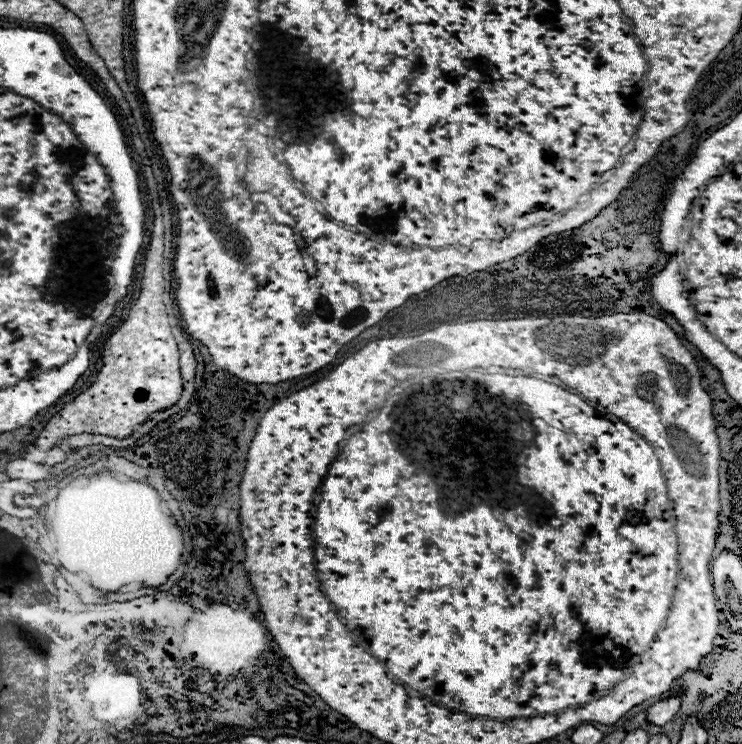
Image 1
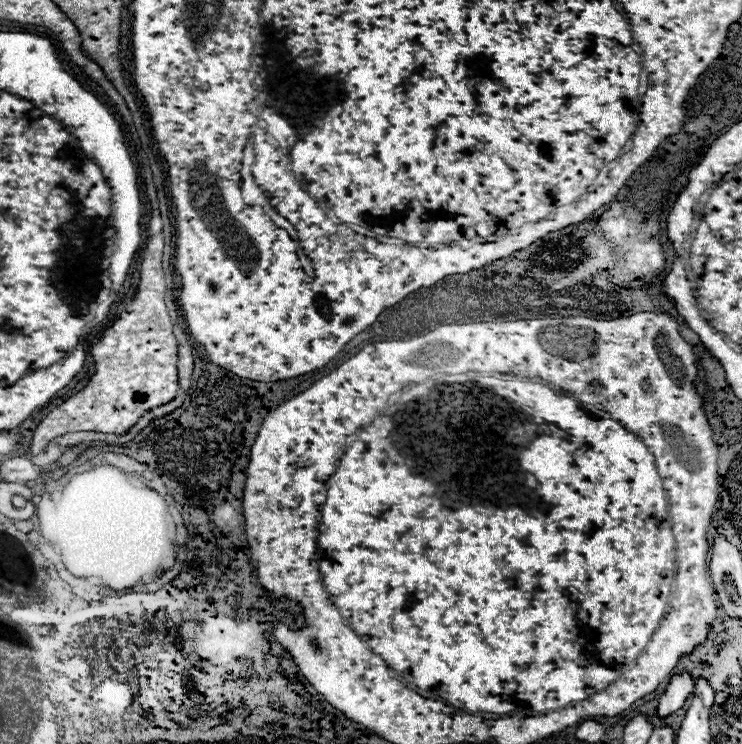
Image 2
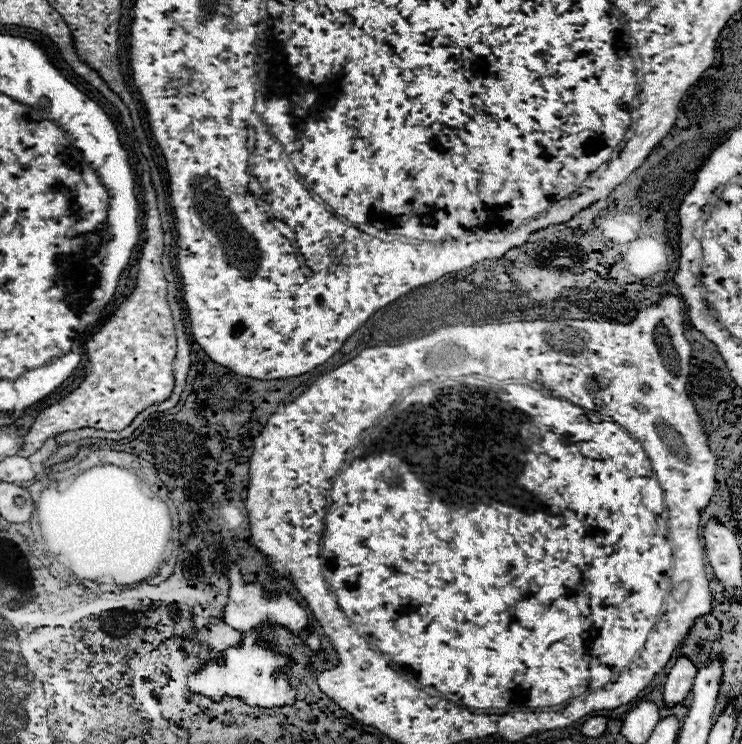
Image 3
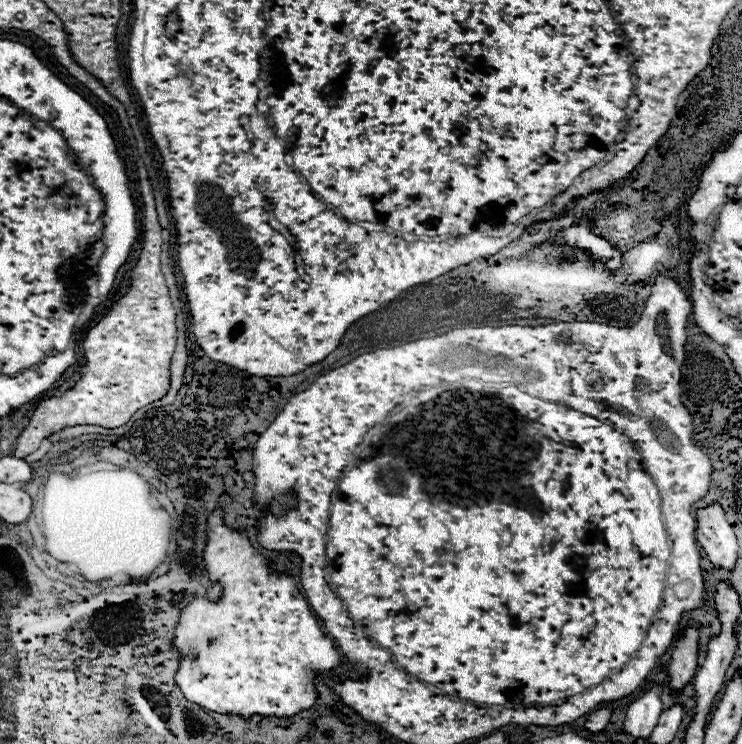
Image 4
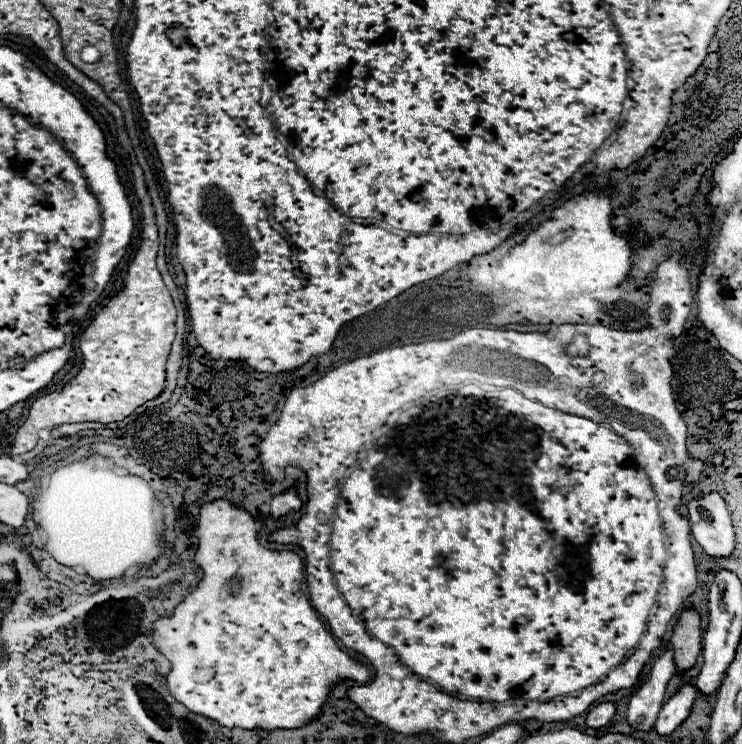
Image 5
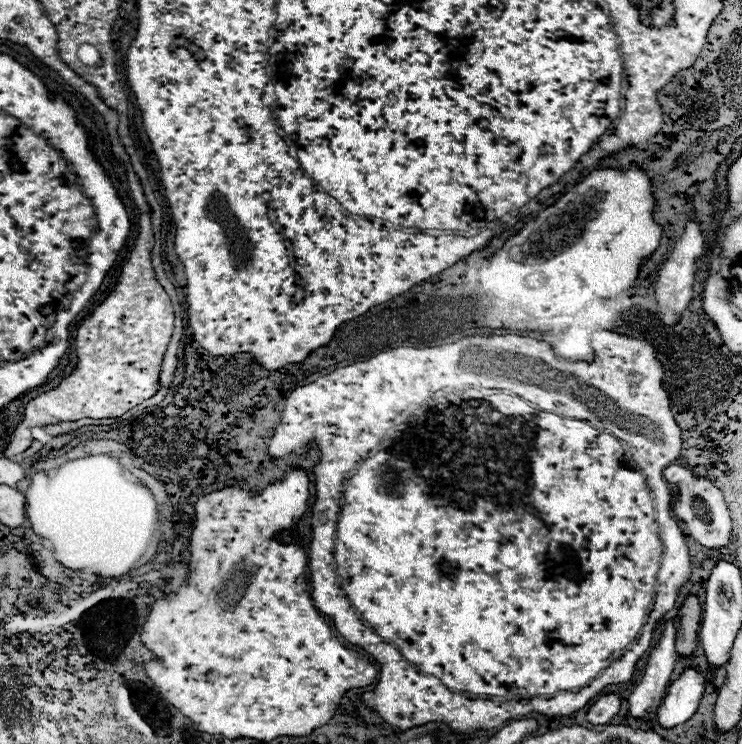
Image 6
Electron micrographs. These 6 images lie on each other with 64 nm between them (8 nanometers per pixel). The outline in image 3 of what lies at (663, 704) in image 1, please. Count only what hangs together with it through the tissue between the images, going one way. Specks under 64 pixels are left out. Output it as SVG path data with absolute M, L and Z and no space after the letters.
M678 654L674 666L670 668L666 676L666 684L664 684L664 700L668 706L680 704L686 698L686 694L692 688L694 676L696 676L694 662L688 656Z

